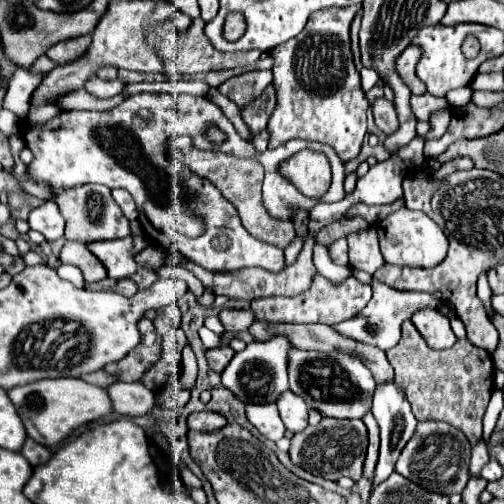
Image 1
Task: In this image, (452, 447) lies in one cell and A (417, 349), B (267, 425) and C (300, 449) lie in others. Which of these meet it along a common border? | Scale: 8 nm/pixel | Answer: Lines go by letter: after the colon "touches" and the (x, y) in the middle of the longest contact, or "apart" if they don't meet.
A: touches (450, 425)
B: apart
C: apart

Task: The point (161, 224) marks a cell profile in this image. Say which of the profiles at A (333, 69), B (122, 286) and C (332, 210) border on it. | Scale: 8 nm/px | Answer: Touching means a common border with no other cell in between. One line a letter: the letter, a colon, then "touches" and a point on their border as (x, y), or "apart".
A: touches (312, 141)
B: apart
C: touches (331, 202)

